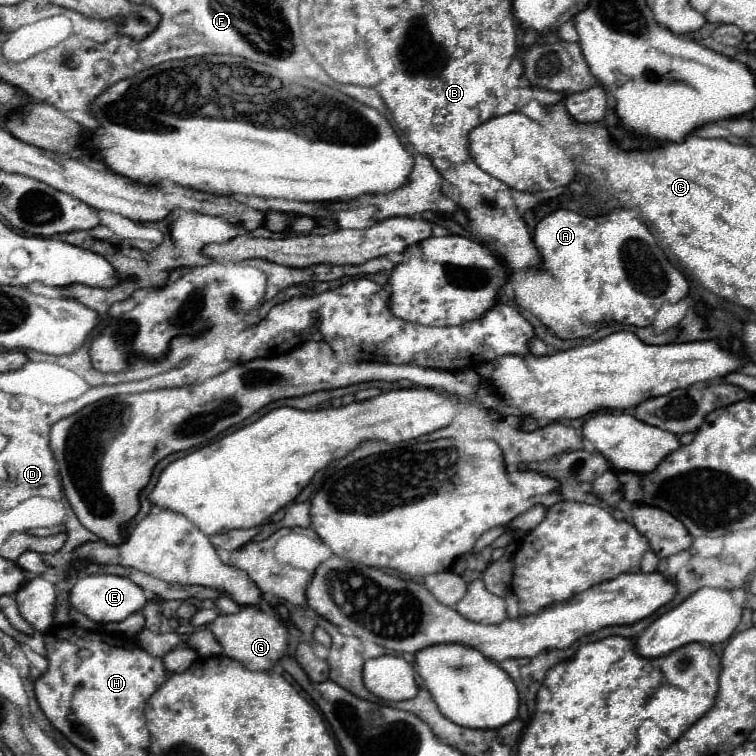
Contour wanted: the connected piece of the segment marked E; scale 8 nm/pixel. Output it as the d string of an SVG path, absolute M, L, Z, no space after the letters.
M98 573L98 575L86 575L80 577L76 581L76 585L70 591L70 605L74 609L78 609L82 615L86 615L88 619L96 621L96 623L110 623L110 621L124 621L128 615L132 615L134 611L142 609L146 605L146 595L144 591L132 583L126 577L118 577L118 575L106 575L106 573Z

